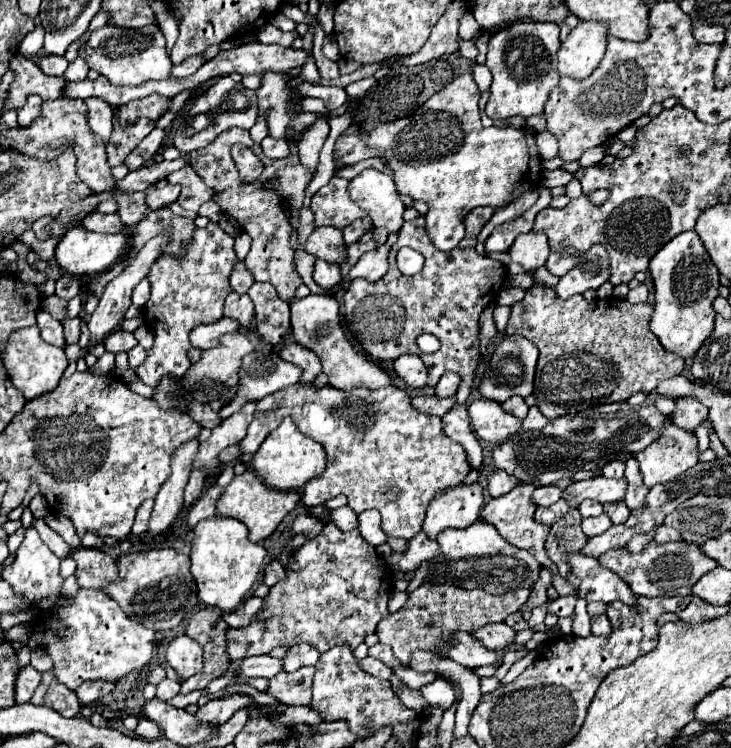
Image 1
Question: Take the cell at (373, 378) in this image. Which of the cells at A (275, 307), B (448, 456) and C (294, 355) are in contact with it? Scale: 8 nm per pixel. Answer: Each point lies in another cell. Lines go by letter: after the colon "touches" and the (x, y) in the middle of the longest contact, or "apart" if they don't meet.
A: touches (289, 319)
B: touches (357, 386)
C: touches (309, 350)

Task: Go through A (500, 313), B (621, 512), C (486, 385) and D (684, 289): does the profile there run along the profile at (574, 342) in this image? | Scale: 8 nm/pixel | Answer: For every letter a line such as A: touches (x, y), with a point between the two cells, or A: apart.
A: touches (508, 320)
B: apart
C: touches (537, 357)
D: touches (660, 341)

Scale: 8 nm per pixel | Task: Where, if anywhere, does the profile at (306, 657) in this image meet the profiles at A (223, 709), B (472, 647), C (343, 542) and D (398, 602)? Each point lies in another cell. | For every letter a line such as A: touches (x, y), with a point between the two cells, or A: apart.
A: apart
B: apart
C: touches (307, 643)
D: apart

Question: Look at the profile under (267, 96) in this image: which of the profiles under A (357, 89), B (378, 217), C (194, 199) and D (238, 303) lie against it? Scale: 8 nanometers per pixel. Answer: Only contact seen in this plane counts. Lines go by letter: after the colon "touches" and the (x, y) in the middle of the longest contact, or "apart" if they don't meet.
A: apart
B: apart
C: apart
D: apart

